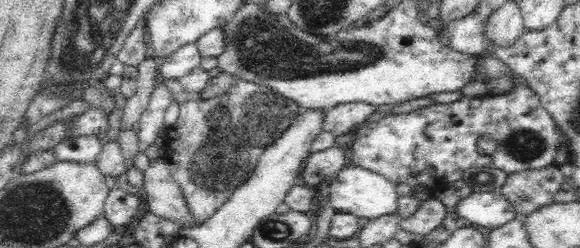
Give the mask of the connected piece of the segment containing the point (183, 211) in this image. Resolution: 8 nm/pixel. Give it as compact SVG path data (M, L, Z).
M161 156L150 162L142 174L149 211L184 226L182 222L190 220L190 213L181 187L174 181L174 176L170 172L169 162Z

